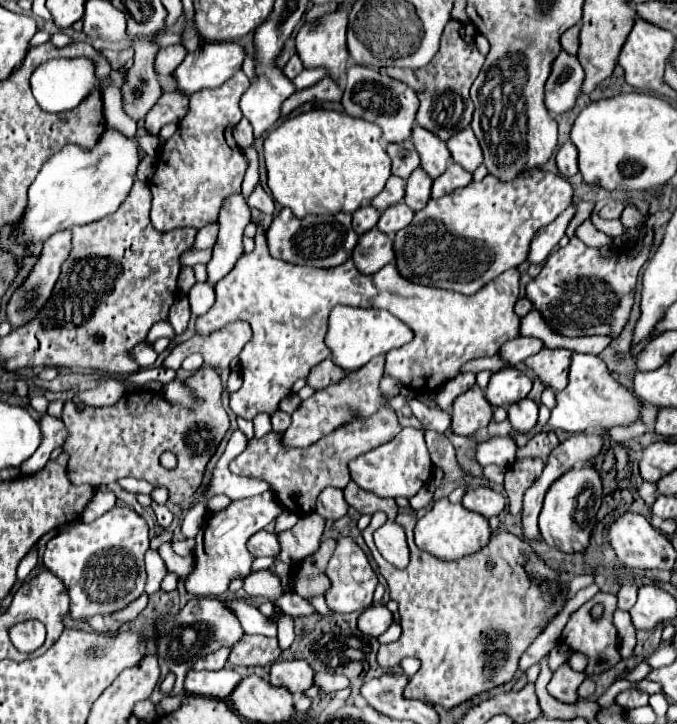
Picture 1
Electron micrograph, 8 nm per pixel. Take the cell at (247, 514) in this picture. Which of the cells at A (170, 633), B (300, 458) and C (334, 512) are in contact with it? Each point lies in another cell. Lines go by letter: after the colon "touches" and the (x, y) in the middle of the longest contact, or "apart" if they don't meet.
A: touches (205, 596)
B: touches (277, 499)
C: apart

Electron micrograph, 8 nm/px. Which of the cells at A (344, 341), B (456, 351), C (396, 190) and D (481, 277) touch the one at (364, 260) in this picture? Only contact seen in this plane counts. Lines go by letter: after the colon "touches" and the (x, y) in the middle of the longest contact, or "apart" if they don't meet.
A: apart
B: touches (368, 274)
C: apart
D: touches (393, 248)

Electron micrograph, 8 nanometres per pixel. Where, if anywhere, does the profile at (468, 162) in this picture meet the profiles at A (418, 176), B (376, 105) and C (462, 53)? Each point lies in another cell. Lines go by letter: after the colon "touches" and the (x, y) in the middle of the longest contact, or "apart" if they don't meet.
A: apart
B: apart
C: touches (458, 132)

